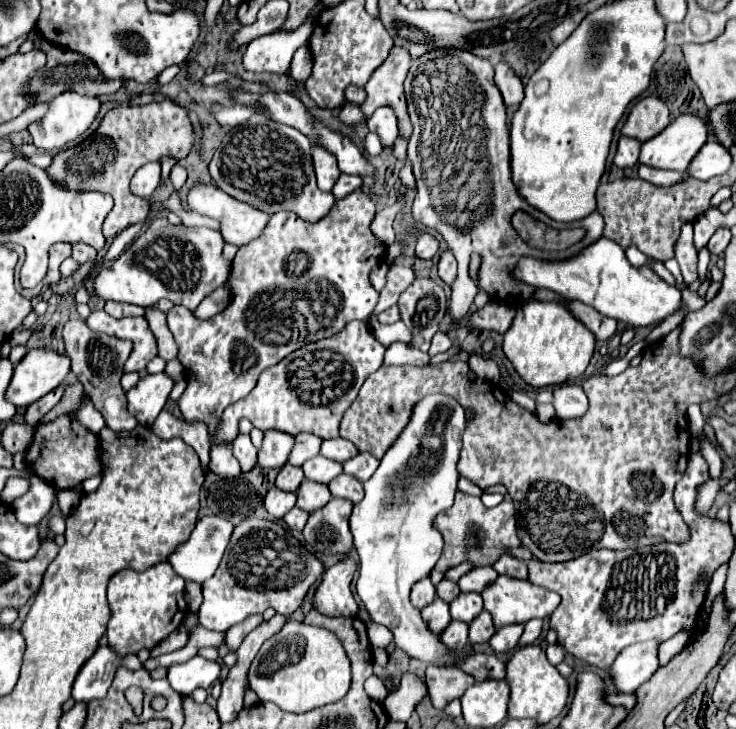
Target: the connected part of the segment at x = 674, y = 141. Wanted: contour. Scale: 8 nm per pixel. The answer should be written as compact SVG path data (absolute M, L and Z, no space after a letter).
M682 113L656 137L642 143L640 163L656 167L656 169L672 169L672 171L684 173L688 169L690 161L694 159L694 155L700 151L700 147L708 141L708 135L710 135L710 127L704 117L698 117L694 113Z

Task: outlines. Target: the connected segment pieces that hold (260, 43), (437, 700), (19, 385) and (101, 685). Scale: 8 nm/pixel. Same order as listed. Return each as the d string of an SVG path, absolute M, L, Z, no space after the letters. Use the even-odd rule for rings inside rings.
M312 21L294 31L262 35L250 41L242 55L244 69L254 73L286 73L294 51L308 43L308 33L312 33Z
M428 665L426 669L426 685L428 685L432 705L436 709L444 709L452 699L462 697L472 683L474 677L454 665L448 667Z
M46 347L30 349L26 357L14 367L6 399L16 407L28 407L64 383L68 373L70 361L66 355L58 355Z
M98 647L94 655L82 665L72 687L72 697L76 701L102 699L114 679L114 671L124 665L128 669L140 669L142 663L136 655L120 659L108 647Z

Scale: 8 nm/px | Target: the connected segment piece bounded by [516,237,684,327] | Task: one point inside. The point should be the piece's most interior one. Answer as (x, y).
(601, 277)

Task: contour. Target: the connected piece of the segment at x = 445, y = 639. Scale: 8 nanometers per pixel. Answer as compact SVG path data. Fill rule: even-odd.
M450 621L450 625L440 633L440 641L448 649L462 649L468 643L468 625L464 621Z

